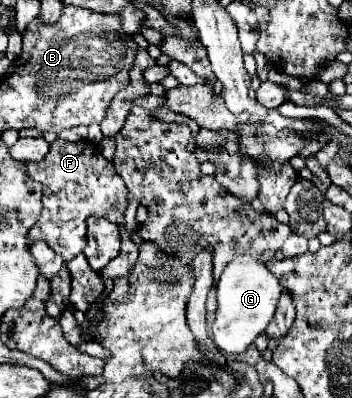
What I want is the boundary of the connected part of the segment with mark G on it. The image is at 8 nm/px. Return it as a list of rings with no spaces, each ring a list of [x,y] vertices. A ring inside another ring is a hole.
[[[248,255],[234,257],[222,271],[218,281],[218,307],[212,321],[212,339],[216,347],[228,355],[244,353],[258,335],[270,325],[282,287],[268,267]]]

